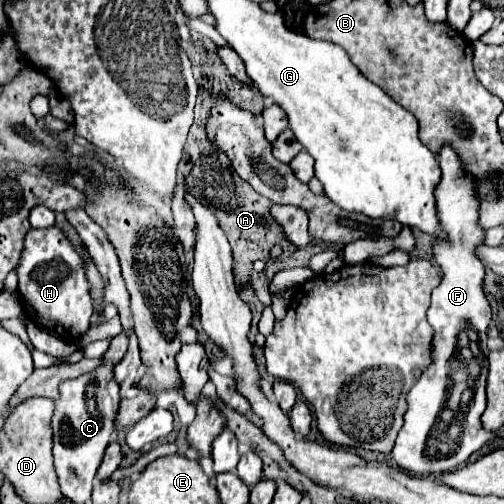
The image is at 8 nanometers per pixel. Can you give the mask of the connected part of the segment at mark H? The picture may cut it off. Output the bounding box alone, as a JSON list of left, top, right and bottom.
[17,227,93,341]

